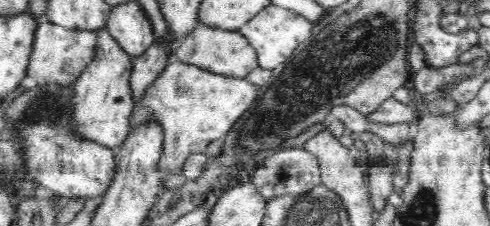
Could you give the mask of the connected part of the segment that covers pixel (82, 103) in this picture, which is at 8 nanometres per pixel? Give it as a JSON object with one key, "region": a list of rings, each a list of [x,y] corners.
{"region":[[[106,24],[97,26],[93,32],[96,34],[96,47],[92,59],[75,83],[75,121],[78,122],[79,133],[114,150],[128,136],[130,115],[135,106],[131,79],[135,72],[136,56],[120,45]]]}

